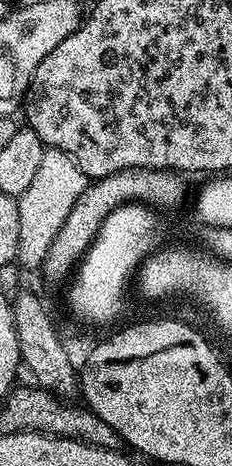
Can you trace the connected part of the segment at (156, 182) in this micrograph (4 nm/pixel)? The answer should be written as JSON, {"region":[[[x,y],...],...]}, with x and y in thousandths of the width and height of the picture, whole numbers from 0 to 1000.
{"region":[[[543,363],[466,380],[397,386],[349,418],[349,427],[315,436],[315,453],[297,453],[263,496],[246,496],[246,513],[220,517],[211,539],[185,556],[177,586],[220,603],[284,605],[358,558],[453,466],[496,446],[513,440],[599,433],[685,453],[750,451],[759,446],[750,440],[780,438],[789,421],[806,414],[806,397],[789,388],[802,386],[776,373],[728,363]]]}

